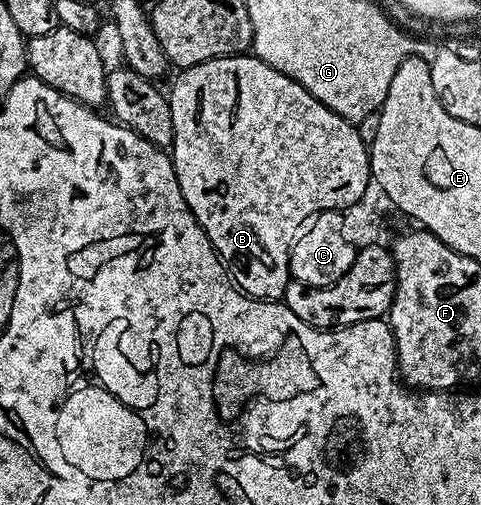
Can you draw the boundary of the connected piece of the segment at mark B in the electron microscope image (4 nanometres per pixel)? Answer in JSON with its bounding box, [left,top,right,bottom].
[166,55,370,301]

